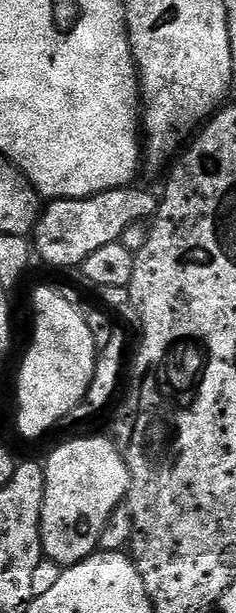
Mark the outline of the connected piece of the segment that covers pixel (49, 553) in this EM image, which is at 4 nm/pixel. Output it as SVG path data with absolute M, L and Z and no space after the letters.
M78 437L75 441L66 441L59 449L52 450L50 458L44 461L46 486L42 504L42 551L49 560L63 567L83 561L98 549L98 536L104 523L125 502L130 488L130 473L122 454L117 444L106 437Z

